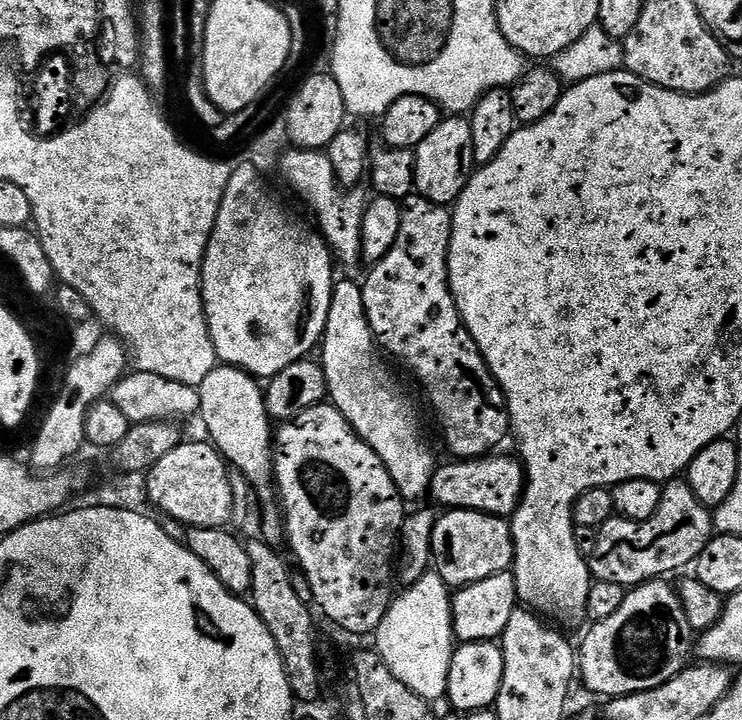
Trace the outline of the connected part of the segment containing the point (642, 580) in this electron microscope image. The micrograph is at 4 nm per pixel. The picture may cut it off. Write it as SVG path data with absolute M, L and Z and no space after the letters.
M687 479L669 480L663 485L663 489L662 502L658 506L654 518L646 518L646 522L613 518L597 531L598 546L590 557L592 575L597 581L635 586L646 584L649 580L668 578L671 577L671 572L676 572L679 568L686 567L687 564L688 567L695 565L702 550L706 550L706 546L712 541L714 535L714 516L708 505L696 497Z

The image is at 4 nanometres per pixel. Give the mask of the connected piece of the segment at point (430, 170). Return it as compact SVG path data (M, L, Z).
M452 114L441 119L439 126L430 130L430 134L426 134L426 138L414 151L416 154L415 191L422 198L435 204L455 205L456 199L460 197L462 190L466 190L468 179L472 177L477 167L474 158L474 134L471 119L460 114Z

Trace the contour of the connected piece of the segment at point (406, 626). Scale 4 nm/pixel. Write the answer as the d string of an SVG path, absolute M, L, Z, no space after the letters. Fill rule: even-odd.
M429 570L425 576L418 578L418 582L407 585L403 591L401 596L399 593L393 599L386 618L382 618L382 622L376 627L374 633L375 651L380 653L380 659L384 661L390 674L394 674L394 678L398 678L398 682L406 682L406 686L410 686L410 690L414 690L414 694L418 694L429 702L443 701L448 695L452 654L458 644L454 627L453 593L444 579L434 570Z

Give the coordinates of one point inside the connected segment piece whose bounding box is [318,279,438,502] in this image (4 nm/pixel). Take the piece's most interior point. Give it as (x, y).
(360, 386)

